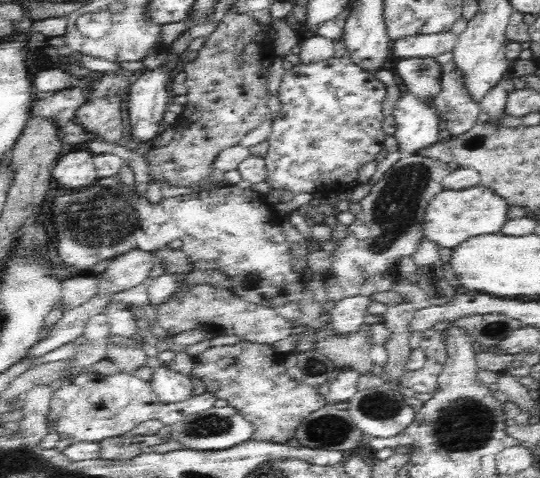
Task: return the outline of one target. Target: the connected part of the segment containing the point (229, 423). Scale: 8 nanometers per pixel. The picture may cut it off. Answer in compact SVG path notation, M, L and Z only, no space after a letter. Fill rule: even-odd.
M213 406L205 411L185 416L182 421L169 424L169 431L171 433L166 436L167 441L179 441L183 445L183 449L195 452L216 452L231 449L251 440L253 433L251 424L245 421L235 408L229 406Z

